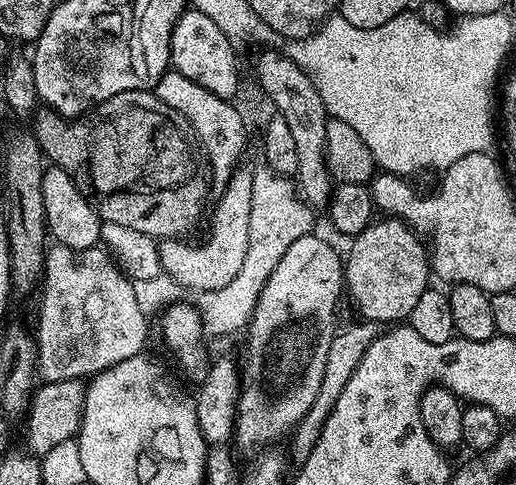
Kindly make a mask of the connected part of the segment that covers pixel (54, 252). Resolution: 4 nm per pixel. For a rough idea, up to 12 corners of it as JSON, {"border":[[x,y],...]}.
{"border":[[100,246],[45,253],[44,382],[146,350],[132,282]]}

